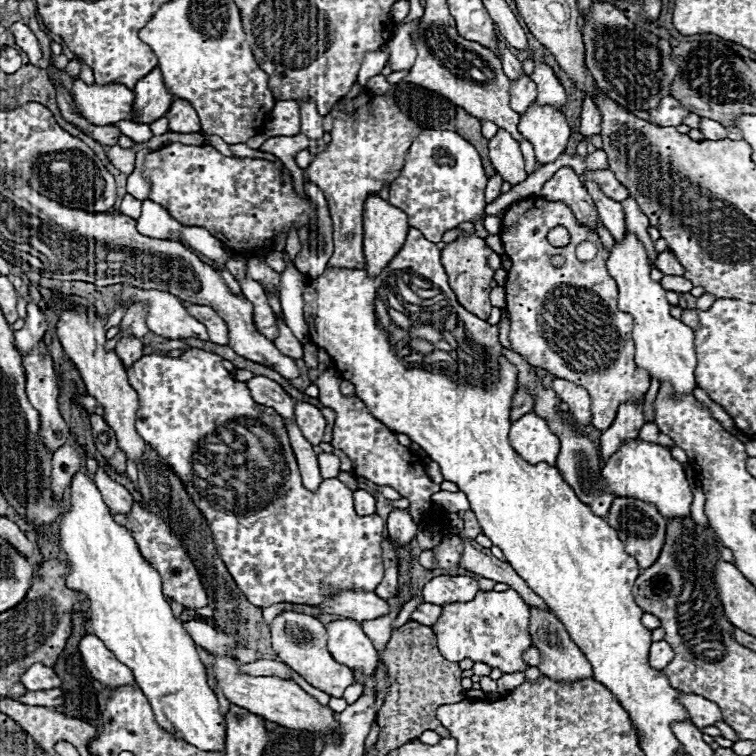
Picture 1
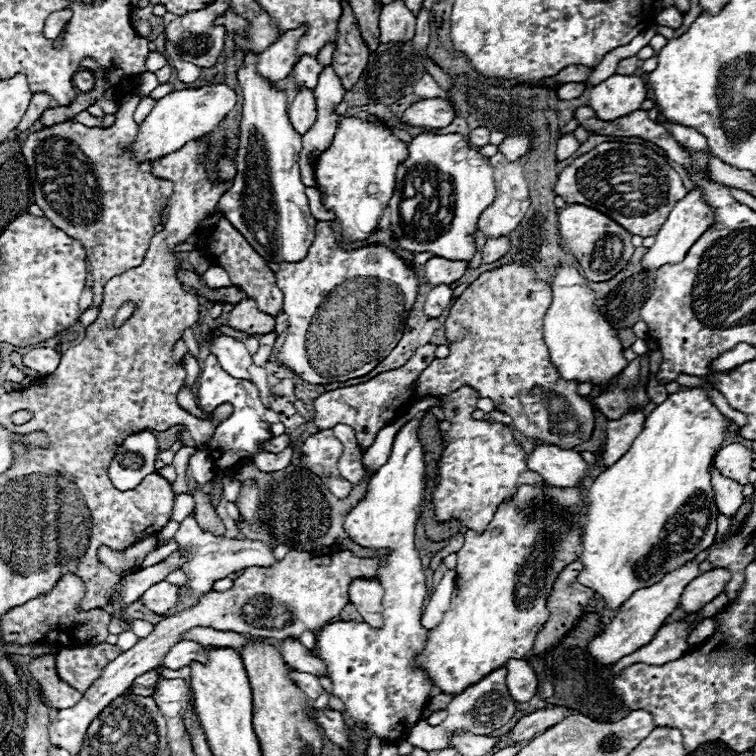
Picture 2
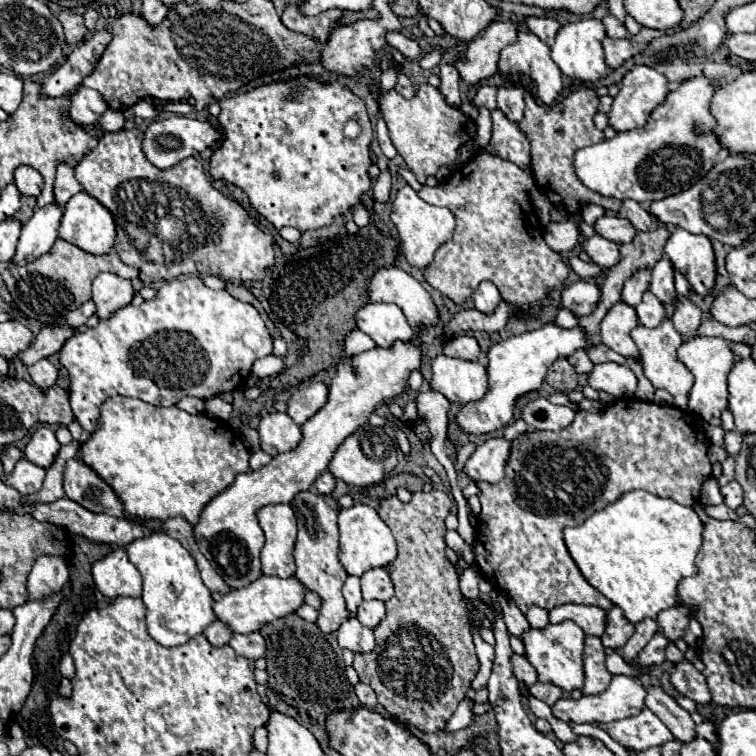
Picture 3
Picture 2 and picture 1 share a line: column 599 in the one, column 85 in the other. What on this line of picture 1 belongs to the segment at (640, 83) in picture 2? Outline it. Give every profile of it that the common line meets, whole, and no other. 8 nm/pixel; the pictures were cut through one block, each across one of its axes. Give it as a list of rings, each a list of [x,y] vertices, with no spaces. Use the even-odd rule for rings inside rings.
[[[76,80],[72,90],[80,114],[96,126],[116,124],[120,120],[136,120],[134,118],[136,94],[122,84],[88,86],[82,80]]]

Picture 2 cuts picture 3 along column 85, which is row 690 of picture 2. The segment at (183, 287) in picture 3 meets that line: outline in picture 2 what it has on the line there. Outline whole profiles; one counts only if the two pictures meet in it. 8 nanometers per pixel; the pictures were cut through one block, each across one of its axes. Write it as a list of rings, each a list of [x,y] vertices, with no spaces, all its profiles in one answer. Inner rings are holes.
[[[418,418],[408,420],[400,428],[388,462],[370,478],[370,492],[344,518],[344,530],[350,540],[366,548],[388,548],[392,552],[390,556],[380,556],[384,564],[378,572],[384,588],[384,628],[372,630],[364,622],[332,622],[318,632],[314,648],[314,654],[328,666],[332,694],[346,706],[346,726],[354,728],[354,720],[364,722],[378,738],[388,742],[400,740],[410,732],[410,728],[418,722],[432,688],[426,672],[412,666],[428,638],[428,632],[420,624],[426,596],[426,576],[414,546],[414,522],[424,494],[424,450],[418,430]]]

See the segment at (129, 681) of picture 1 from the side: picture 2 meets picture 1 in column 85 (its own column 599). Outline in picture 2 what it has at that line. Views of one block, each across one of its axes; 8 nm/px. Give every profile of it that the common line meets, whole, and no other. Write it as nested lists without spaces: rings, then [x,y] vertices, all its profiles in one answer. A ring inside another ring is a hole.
[[[690,560],[686,562],[682,568],[668,572],[660,582],[648,586],[648,588],[640,588],[636,590],[620,608],[620,612],[616,614],[616,618],[610,622],[610,626],[598,636],[594,638],[588,648],[590,654],[596,658],[598,664],[612,664],[618,662],[620,656],[626,656],[628,652],[634,652],[636,648],[648,644],[648,640],[652,640],[652,636],[656,634],[656,628],[660,628],[660,624],[672,614],[672,610],[678,606],[678,600],[688,584],[688,580],[696,578],[700,574],[698,562]]]

